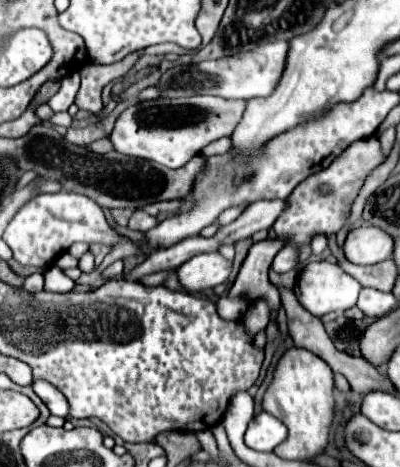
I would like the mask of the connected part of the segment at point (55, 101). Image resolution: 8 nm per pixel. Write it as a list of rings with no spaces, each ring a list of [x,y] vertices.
[[[71,73],[61,79],[59,91],[47,101],[47,105],[57,113],[57,111],[67,111],[69,105],[75,101],[75,95],[79,91],[79,73]]]

